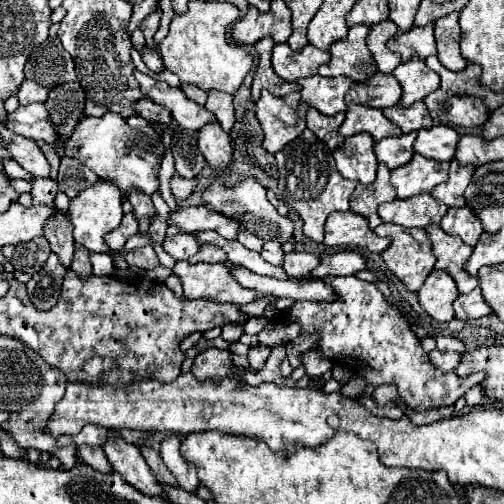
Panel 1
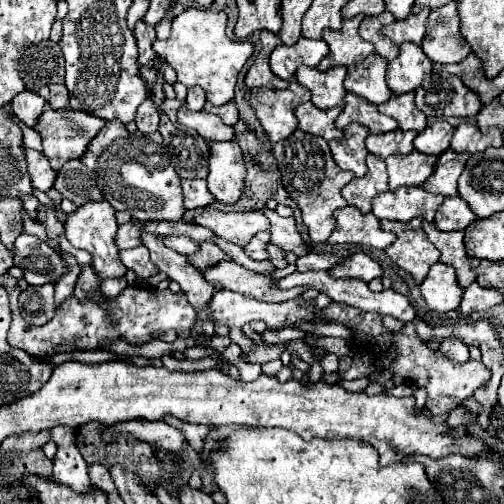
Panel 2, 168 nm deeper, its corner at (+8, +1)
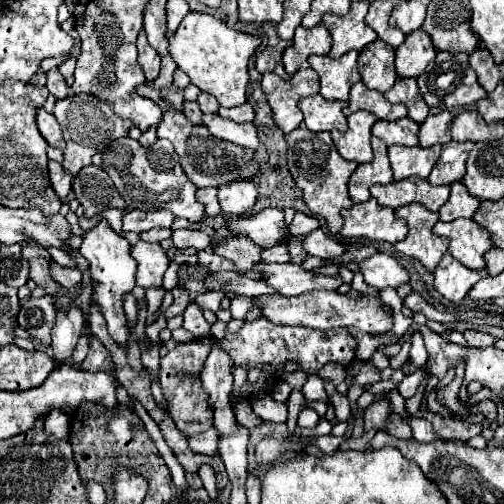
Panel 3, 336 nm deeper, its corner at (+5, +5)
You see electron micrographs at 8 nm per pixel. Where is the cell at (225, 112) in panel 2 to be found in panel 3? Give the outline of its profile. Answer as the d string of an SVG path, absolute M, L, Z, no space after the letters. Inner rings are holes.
M243 103L243 105L231 107L231 109L221 107L221 109L219 109L219 115L225 117L225 119L231 119L231 121L235 121L235 123L247 123L247 121L253 121L255 111L253 111L251 103Z

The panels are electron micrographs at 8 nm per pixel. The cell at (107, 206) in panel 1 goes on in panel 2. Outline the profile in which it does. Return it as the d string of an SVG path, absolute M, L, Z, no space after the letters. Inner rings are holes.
M92 201L92 203L84 203L84 207L78 207L76 211L72 211L66 217L66 239L78 247L78 249L86 249L92 253L94 261L92 261L92 269L100 279L106 277L122 277L126 273L124 263L118 257L118 247L114 245L114 235L116 235L118 223L114 217L114 207L108 201Z

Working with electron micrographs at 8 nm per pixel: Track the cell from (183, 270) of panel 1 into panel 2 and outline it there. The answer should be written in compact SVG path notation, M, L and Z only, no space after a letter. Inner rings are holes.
M220 261L214 267L208 267L202 271L204 279L208 279L208 283L212 287L220 285L222 289L230 289L236 293L242 293L246 297L258 299L258 301L268 301L268 303L278 303L278 301L288 301L294 299L302 289L290 289L290 291L282 291L272 287L272 279L248 271L242 265L234 263L234 261Z

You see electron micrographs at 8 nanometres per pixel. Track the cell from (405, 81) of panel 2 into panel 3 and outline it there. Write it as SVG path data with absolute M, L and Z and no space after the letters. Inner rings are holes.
M423 29L411 31L411 35L405 35L405 41L395 49L397 75L401 79L419 77L431 59L435 59L431 37Z

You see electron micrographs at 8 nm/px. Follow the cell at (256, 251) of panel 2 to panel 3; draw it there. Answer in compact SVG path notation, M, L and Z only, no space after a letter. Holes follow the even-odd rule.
M275 245L273 249L263 249L261 261L263 263L283 263L283 261L291 261L291 255L289 255L287 245Z

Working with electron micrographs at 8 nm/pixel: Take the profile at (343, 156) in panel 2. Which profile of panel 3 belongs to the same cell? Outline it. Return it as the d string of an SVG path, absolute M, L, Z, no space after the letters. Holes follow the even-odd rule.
M359 111L359 113L351 113L347 121L349 121L349 129L345 133L331 131L333 143L339 155L343 155L345 159L367 163L369 159L373 159L369 139L371 139L371 127L377 119L369 111Z

